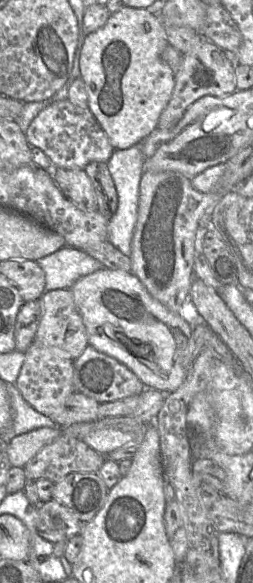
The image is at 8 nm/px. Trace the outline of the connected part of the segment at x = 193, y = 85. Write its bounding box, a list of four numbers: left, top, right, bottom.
[159,39,237,129]

